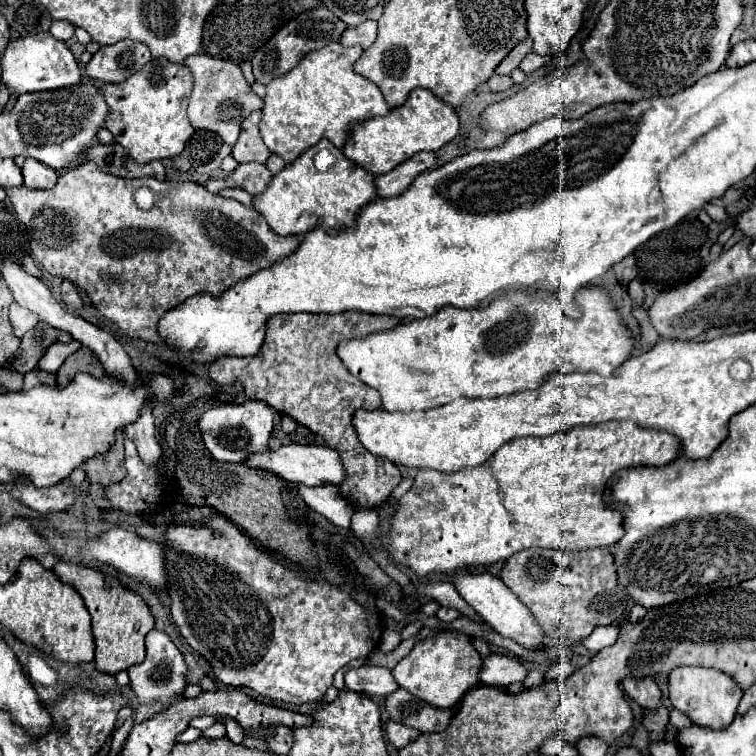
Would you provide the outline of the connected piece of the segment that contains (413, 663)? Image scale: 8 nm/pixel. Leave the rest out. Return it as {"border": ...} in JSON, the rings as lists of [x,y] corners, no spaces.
{"border":[[[448,629],[416,641],[412,651],[392,669],[392,675],[400,687],[410,691],[414,697],[430,703],[432,707],[454,709],[466,691],[480,685],[480,669],[482,657],[472,645],[472,639],[460,631]]]}

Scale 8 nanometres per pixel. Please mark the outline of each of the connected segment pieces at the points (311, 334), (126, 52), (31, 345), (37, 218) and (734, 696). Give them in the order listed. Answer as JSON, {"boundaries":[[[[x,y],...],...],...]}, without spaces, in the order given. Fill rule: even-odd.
{"boundaries":[[[[338,313],[338,315],[276,315],[266,321],[266,341],[258,355],[254,357],[220,357],[214,359],[206,369],[208,377],[218,385],[234,385],[240,381],[250,399],[266,401],[278,413],[290,415],[296,423],[308,427],[314,435],[320,435],[328,447],[342,455],[348,479],[340,485],[340,493],[354,507],[376,507],[380,505],[392,489],[400,483],[402,476],[391,461],[366,451],[358,441],[352,419],[358,409],[376,411],[382,409],[378,391],[370,389],[358,381],[338,357],[336,349],[342,341],[362,339],[376,331],[394,329],[400,323],[396,317],[388,315],[368,315],[368,313]]],[[[118,41],[114,45],[100,47],[92,61],[86,65],[86,73],[102,83],[122,83],[150,61],[150,49],[134,41]]],[[[38,323],[32,331],[28,331],[22,337],[22,345],[20,351],[14,359],[14,369],[20,373],[28,373],[36,367],[36,361],[40,359],[42,351],[46,351],[46,347],[50,347],[54,341],[58,343],[70,343],[72,335],[66,331],[58,331],[46,323]]],[[[94,161],[76,165],[62,173],[50,191],[34,191],[28,187],[6,189],[16,217],[26,225],[30,235],[30,249],[34,259],[50,273],[70,279],[84,289],[94,307],[112,323],[116,323],[128,337],[144,339],[154,345],[170,349],[158,333],[158,321],[170,309],[178,307],[192,295],[210,293],[220,297],[226,287],[280,263],[298,249],[300,239],[294,235],[276,235],[266,219],[252,207],[244,207],[236,199],[210,193],[202,185],[184,181],[156,181],[142,177],[126,181],[100,171]],[[140,187],[150,187],[156,193],[156,203],[150,211],[136,207],[132,193]]],[[[676,667],[670,673],[668,683],[670,683],[668,689],[670,689],[672,705],[700,727],[720,731],[734,721],[734,713],[742,697],[742,691],[726,673],[714,669],[702,669],[702,667]]]]}

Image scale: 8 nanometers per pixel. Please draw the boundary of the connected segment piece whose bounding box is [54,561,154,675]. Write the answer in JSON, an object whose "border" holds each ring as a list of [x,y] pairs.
{"border":[[[58,561],[54,573],[62,583],[74,587],[80,593],[92,617],[92,631],[96,643],[96,655],[94,655],[96,671],[116,675],[118,671],[142,663],[146,653],[144,639],[154,629],[154,617],[146,607],[146,603],[136,593],[124,589],[114,577],[102,575],[100,571],[80,567],[70,561]]]}

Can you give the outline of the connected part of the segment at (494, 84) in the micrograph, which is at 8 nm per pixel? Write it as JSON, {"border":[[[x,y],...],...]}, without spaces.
{"border":[[[494,73],[494,75],[488,79],[488,87],[490,87],[490,91],[494,91],[494,93],[506,91],[506,89],[510,89],[512,85],[514,85],[514,81],[512,81],[510,77],[504,77],[504,75],[498,75],[498,73]]]}

